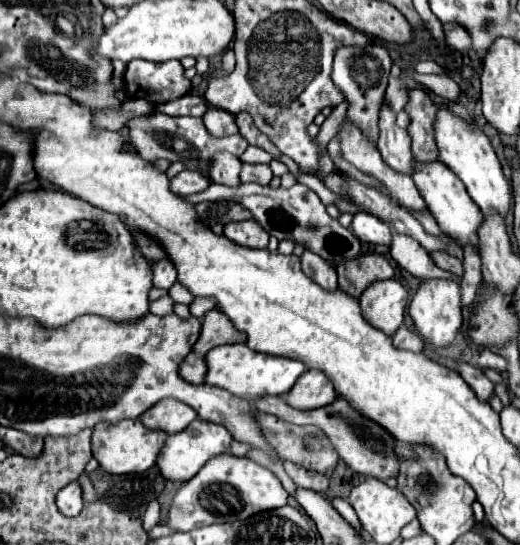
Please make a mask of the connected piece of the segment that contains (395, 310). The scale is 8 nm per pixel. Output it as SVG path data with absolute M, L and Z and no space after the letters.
M395 278L371 284L371 288L359 298L365 320L387 336L393 336L403 324L407 302L409 294Z

